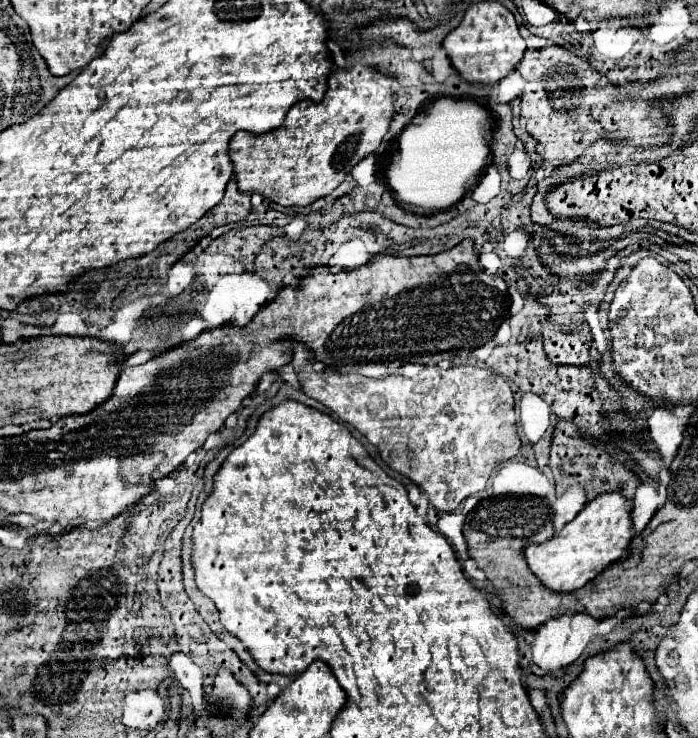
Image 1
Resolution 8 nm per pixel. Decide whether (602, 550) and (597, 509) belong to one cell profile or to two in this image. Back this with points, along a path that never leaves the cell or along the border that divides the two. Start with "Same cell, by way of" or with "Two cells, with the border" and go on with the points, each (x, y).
Same cell, by way of (598, 539)

